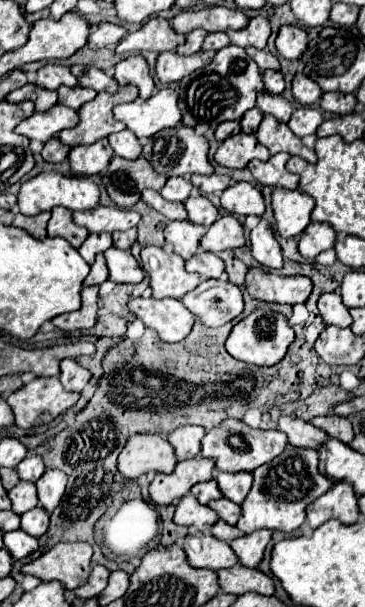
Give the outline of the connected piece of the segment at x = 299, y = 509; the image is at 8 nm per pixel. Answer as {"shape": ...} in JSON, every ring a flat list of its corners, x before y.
{"shape":[[290,448,270,460,270,464,262,464,254,472,254,484,246,500,242,502,242,514,238,520,238,528,244,534,250,534,260,528,284,530,292,532,300,528,306,520,306,508,310,502,320,498,332,488,332,480,318,472,318,450,310,448]]}

